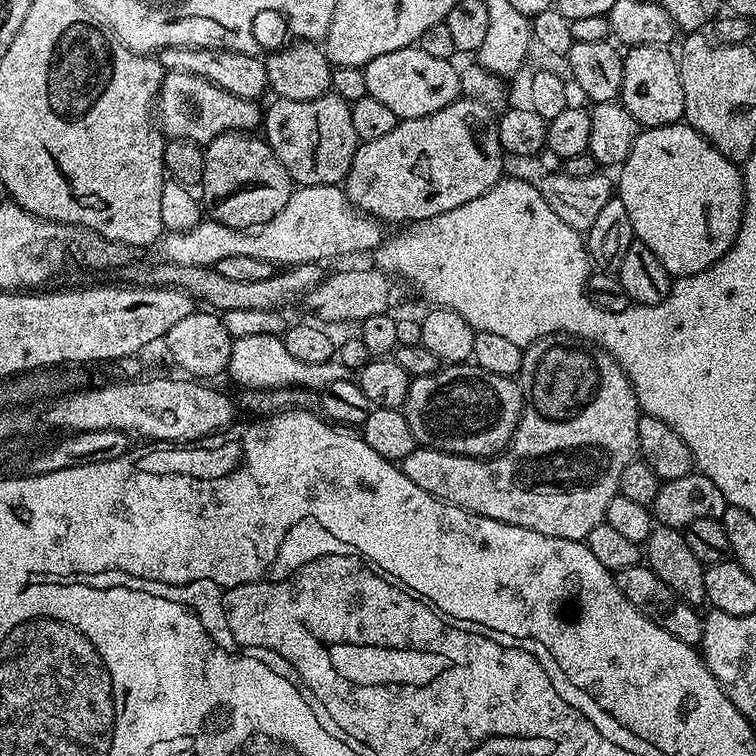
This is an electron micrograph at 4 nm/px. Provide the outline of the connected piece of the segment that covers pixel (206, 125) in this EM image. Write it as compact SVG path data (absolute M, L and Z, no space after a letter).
M165 72L160 82L158 97L158 127L165 137L174 140L189 140L201 146L207 146L211 140L224 132L244 132L261 123L262 108L257 101L243 100L210 82L206 78L198 78L198 74L182 74L181 72Z

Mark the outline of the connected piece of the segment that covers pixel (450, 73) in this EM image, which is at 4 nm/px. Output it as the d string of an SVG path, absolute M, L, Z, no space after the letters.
M418 46L390 50L390 54L378 54L378 58L363 67L367 95L378 98L378 102L394 110L400 120L434 114L461 99L460 72L454 65L452 60L433 58Z

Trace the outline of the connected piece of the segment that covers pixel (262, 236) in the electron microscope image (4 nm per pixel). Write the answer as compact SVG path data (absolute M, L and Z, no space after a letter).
M323 184L322 186L297 187L292 193L290 202L274 214L266 222L262 222L253 228L231 228L222 226L217 220L207 218L201 219L198 226L194 226L185 232L168 232L163 237L164 244L163 259L169 264L181 264L182 266L206 266L211 268L222 258L262 258L274 266L291 266L294 264L314 264L332 260L335 256L348 256L351 252L368 252L380 247L385 239L381 221L375 216L356 208L348 201L343 187L334 184Z

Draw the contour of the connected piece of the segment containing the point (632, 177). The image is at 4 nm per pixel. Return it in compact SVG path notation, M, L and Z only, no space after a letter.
M686 122L644 128L634 160L640 163L640 176L632 172L618 180L618 199L630 214L635 239L654 250L654 258L666 266L668 275L673 278L693 276L725 256L738 234L744 213L744 173L741 165L723 156Z

